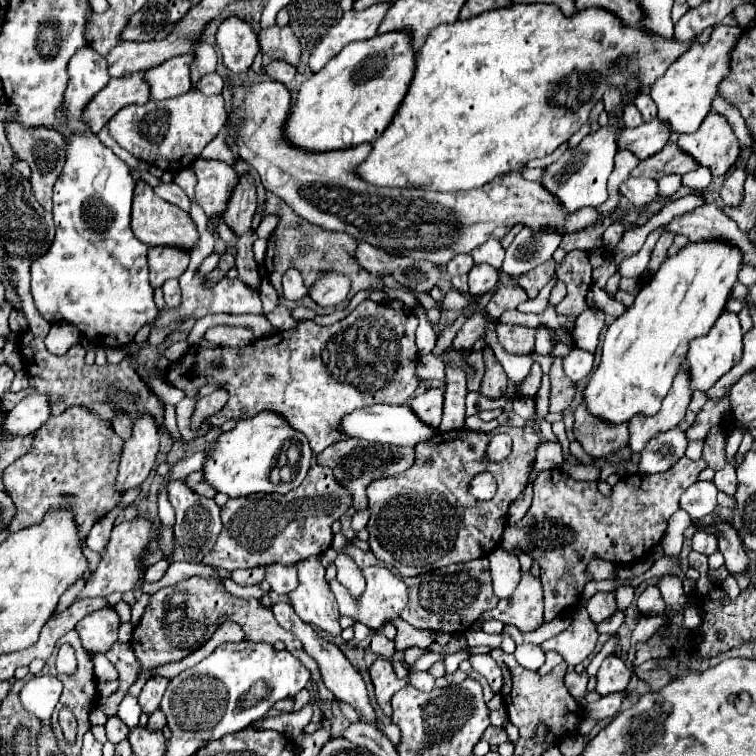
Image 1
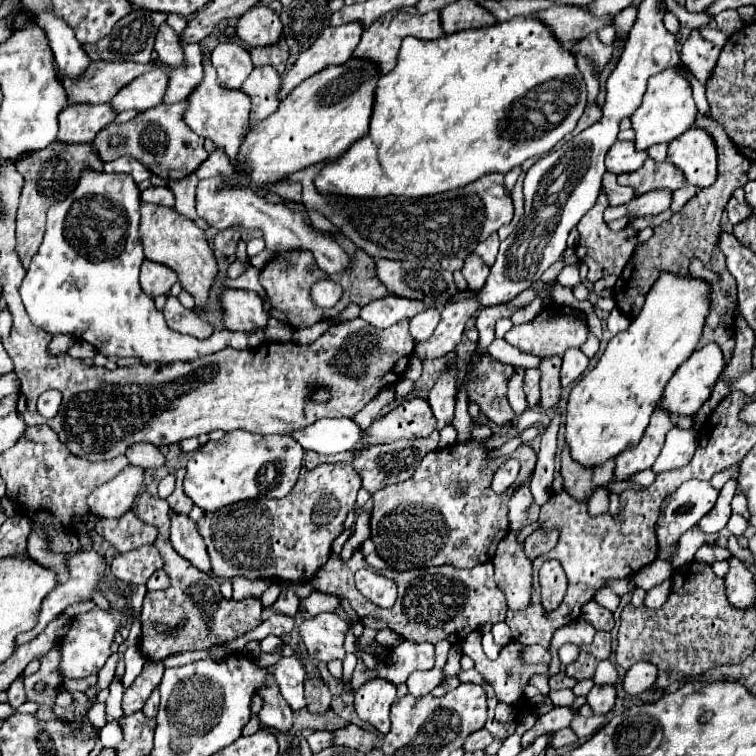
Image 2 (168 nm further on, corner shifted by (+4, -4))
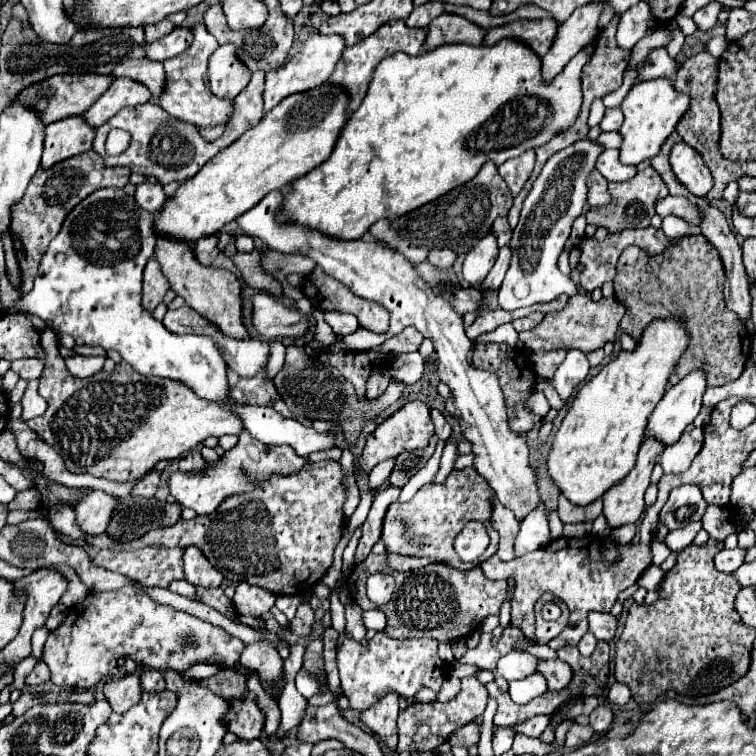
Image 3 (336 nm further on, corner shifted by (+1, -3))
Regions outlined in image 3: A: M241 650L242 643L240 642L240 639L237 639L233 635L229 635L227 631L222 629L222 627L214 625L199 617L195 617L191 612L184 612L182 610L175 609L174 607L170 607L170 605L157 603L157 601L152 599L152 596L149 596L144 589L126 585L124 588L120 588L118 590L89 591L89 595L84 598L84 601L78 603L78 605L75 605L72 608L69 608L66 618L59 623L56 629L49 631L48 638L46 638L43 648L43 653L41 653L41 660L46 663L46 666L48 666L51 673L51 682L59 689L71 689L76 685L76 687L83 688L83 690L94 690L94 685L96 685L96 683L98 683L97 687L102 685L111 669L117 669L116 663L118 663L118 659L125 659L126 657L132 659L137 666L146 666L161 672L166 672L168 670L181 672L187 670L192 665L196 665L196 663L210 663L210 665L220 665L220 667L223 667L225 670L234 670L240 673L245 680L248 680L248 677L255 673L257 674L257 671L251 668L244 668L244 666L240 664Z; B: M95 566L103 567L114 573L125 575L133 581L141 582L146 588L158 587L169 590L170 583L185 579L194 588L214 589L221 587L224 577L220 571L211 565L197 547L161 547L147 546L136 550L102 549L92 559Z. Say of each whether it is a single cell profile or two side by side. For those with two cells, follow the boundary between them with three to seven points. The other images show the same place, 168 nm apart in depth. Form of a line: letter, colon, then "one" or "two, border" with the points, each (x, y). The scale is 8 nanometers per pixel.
A: one
B: two, border (183, 548), (182, 562), (185, 578)

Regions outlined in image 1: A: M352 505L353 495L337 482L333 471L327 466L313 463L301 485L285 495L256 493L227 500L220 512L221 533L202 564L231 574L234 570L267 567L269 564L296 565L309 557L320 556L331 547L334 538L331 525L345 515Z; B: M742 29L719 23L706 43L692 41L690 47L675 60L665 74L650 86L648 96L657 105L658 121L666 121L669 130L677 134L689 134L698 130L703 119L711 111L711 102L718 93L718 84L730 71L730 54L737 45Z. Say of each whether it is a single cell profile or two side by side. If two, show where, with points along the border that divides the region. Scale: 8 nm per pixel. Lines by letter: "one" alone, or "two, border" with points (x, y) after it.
A: one
B: one

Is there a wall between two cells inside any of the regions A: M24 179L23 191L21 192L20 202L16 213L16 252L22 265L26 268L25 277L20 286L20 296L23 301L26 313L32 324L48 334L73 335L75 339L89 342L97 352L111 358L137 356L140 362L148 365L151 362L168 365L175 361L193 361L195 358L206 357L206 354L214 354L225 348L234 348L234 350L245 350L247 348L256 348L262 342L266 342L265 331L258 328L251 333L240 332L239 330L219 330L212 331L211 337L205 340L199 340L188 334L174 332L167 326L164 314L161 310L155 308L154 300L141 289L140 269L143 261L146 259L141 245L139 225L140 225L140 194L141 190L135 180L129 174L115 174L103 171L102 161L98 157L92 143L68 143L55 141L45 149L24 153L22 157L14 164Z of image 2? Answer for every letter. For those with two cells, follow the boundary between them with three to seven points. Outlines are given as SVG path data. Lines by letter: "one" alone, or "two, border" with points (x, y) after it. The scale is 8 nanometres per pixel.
A: two, border (102, 171), (86, 167), (79, 174), (72, 190), (46, 211), (43, 239), (27, 269)

